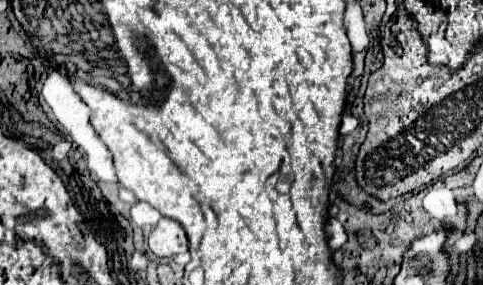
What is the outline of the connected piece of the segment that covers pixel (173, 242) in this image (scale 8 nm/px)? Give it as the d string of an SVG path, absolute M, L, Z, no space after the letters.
M163 217L157 223L157 227L151 231L147 243L157 257L173 257L173 255L185 253L187 245L189 245L183 227L177 221L171 221L167 217Z

